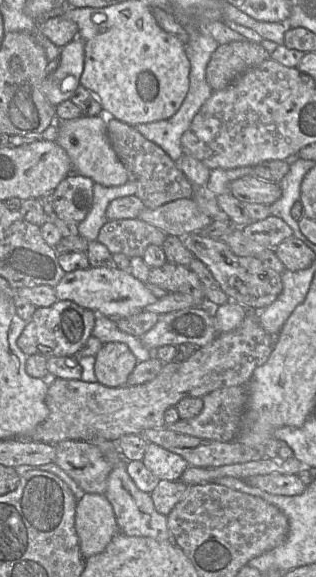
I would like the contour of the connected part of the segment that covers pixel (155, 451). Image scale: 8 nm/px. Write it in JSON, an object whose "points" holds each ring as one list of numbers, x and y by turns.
{"points":[[147,443,143,465,160,480,179,480,188,463,178,454,154,444]]}

